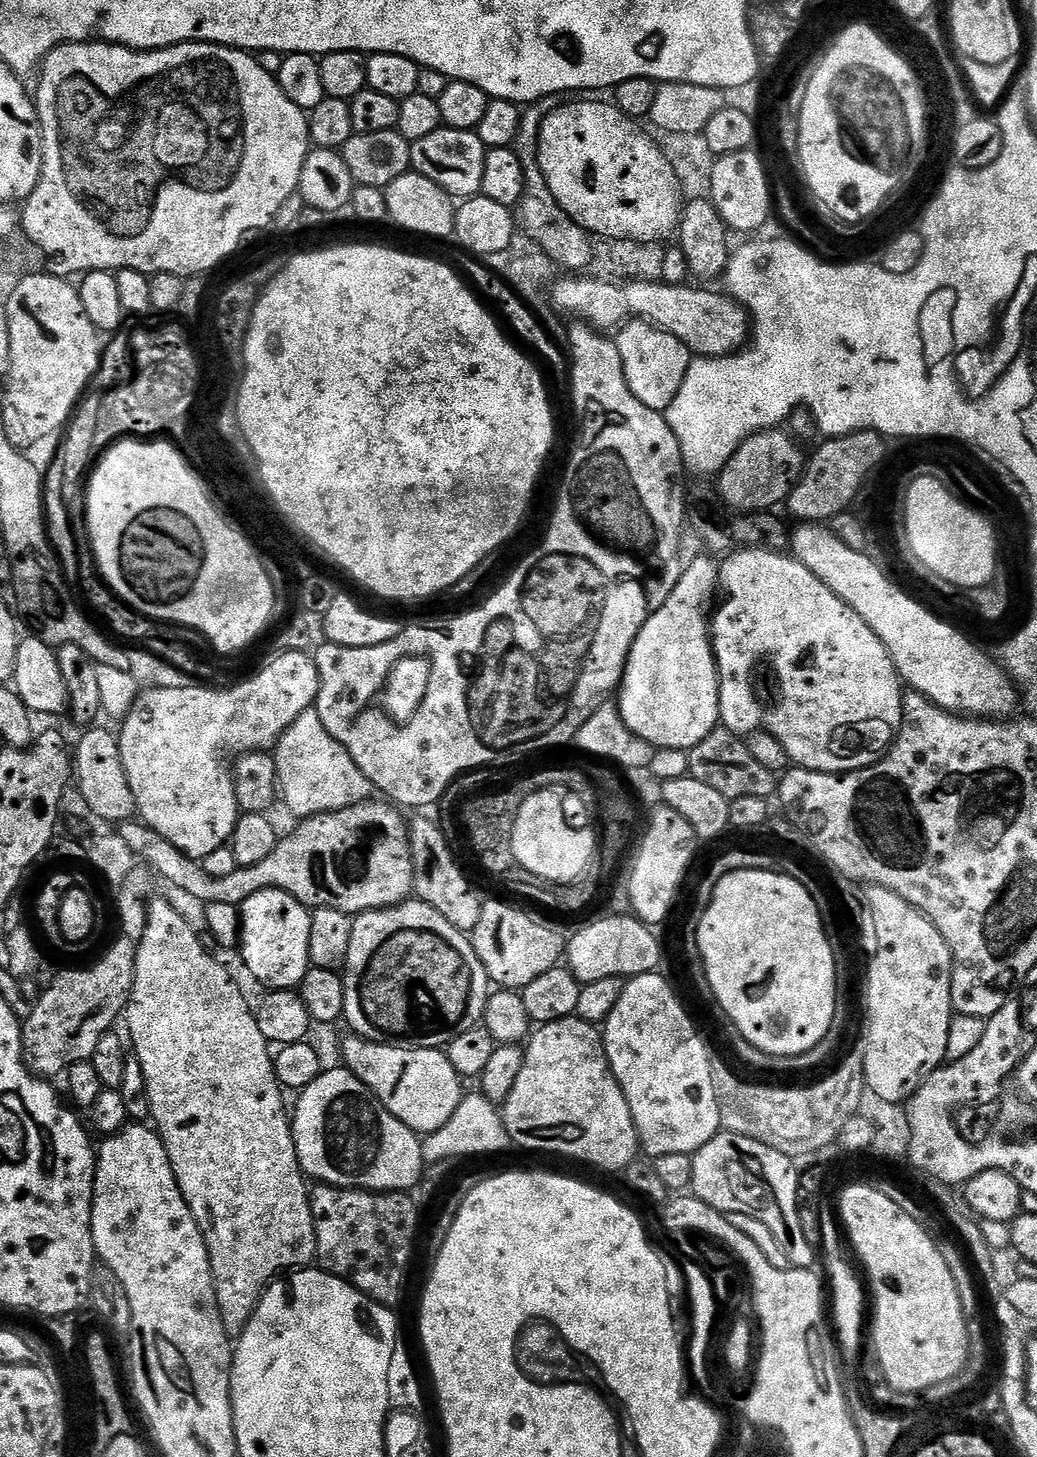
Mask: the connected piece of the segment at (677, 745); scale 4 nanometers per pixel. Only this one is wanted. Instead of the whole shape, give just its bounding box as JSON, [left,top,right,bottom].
[618,555,720,752]

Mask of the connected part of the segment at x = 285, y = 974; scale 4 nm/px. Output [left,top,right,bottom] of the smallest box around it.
[238,888,312,990]

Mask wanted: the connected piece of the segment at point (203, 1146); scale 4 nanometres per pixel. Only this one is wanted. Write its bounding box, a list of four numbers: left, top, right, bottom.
[126,900,316,1338]

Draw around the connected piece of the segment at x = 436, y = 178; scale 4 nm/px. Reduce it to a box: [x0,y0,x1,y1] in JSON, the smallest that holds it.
[411,126,486,198]

